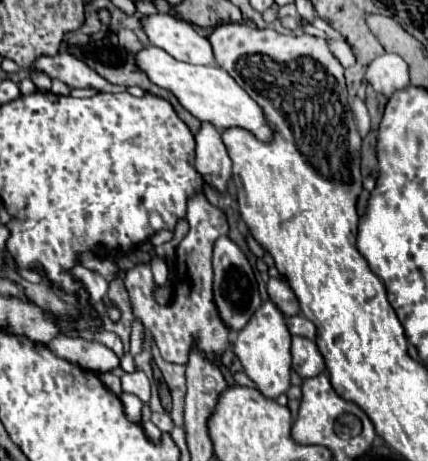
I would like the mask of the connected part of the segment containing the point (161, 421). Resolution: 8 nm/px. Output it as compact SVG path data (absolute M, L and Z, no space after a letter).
M168 412L162 414L152 414L152 422L162 430L162 432L170 432L174 428L174 420L170 418Z

